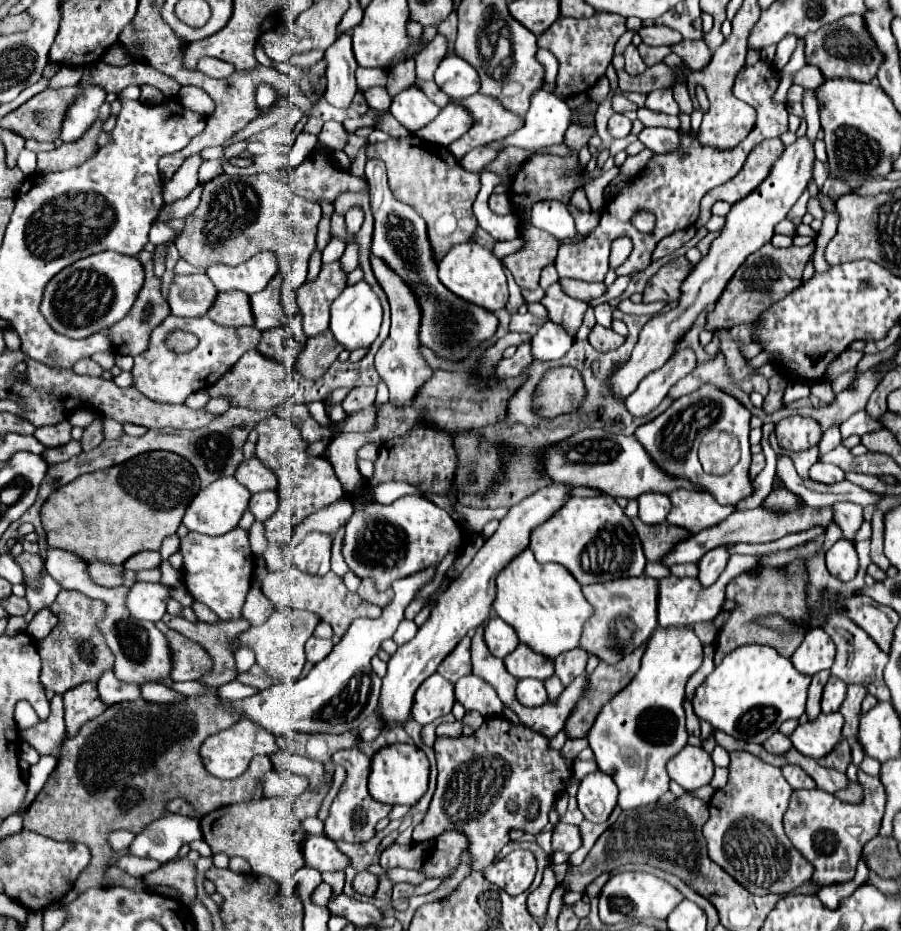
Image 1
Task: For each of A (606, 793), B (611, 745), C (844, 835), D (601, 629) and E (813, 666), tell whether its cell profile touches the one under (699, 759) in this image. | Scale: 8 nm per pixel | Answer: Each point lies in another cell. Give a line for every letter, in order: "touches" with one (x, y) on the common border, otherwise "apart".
A: apart
B: touches (669, 759)
C: apart
D: apart
E: apart

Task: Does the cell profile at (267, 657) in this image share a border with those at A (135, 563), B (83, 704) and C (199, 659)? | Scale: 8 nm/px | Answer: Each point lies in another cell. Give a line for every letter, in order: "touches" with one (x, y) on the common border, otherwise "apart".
A: apart
B: apart
C: apart

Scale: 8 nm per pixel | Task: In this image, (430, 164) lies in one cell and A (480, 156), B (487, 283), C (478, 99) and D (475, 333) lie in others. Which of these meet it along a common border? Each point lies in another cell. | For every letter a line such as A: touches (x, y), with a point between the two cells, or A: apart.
A: touches (466, 168)
B: touches (451, 247)
C: touches (453, 155)
D: touches (406, 204)

